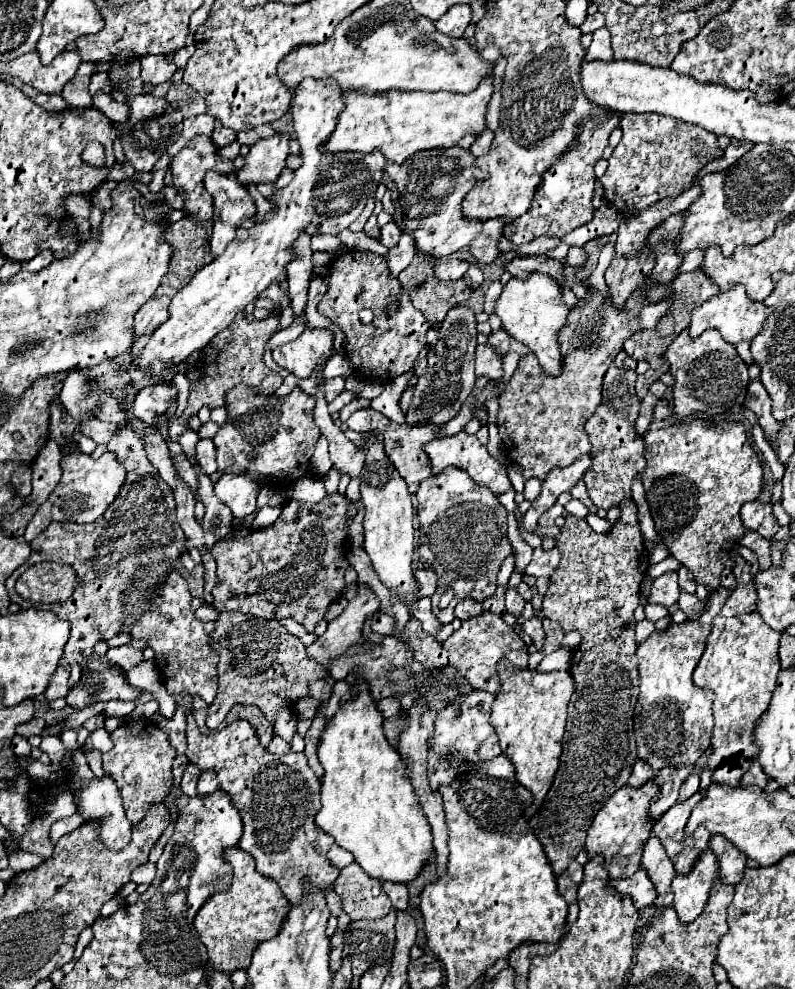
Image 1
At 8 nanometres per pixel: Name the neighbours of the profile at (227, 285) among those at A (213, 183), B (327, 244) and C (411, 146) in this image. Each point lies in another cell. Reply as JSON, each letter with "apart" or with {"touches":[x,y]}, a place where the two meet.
{"A":{"touches":[229,242]},"B":{"touches":[324,234]},"C":{"touches":[336,123]}}

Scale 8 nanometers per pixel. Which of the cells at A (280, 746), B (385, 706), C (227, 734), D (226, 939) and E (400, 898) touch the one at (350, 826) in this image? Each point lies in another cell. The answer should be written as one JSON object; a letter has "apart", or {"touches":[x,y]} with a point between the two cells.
{"A":"apart","B":{"touches":[379,710]},"C":{"touches":[320,806]},"D":"apart","E":{"touches":[394,882]}}

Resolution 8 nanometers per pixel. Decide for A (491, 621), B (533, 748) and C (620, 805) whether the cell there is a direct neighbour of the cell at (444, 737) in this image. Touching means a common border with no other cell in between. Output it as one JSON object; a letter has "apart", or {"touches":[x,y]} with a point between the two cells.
{"A":{"touches":[485,691]},"B":{"touches":[493,726]},"C":"apart"}

